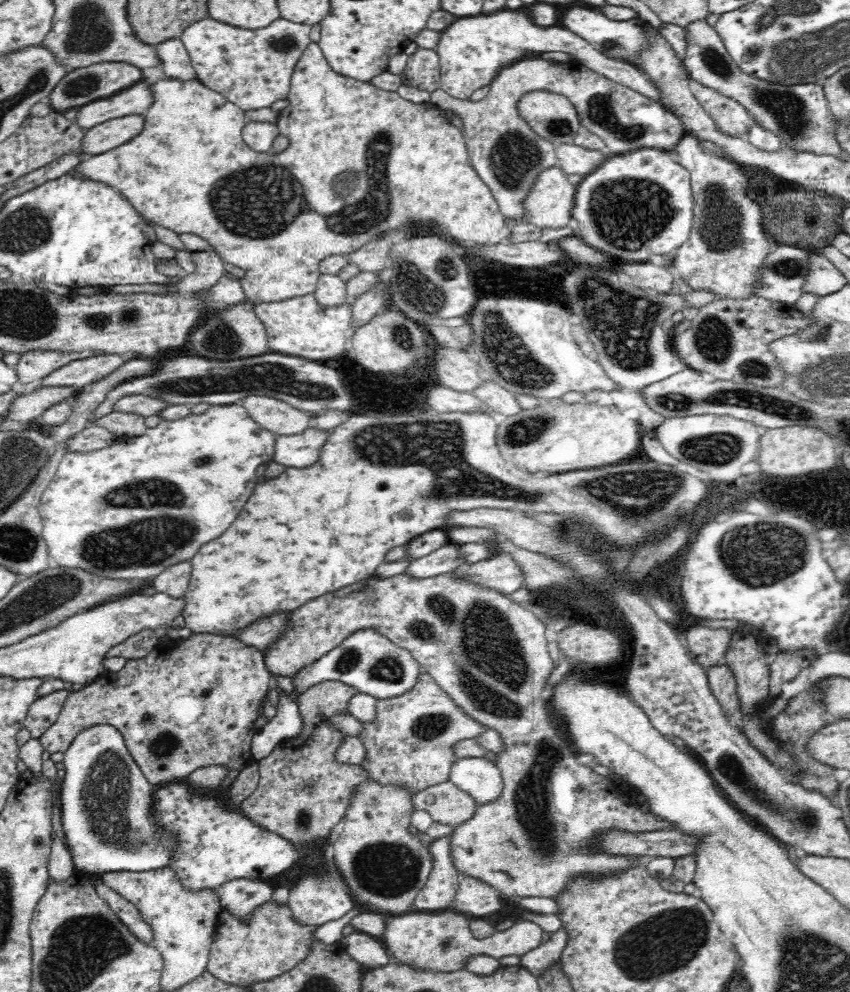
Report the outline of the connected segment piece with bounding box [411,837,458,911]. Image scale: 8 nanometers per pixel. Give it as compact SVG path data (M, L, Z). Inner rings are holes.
M442 837L429 846L433 869L426 884L414 898L411 910L444 911L452 908L458 890L458 869L451 857L450 843L450 837Z

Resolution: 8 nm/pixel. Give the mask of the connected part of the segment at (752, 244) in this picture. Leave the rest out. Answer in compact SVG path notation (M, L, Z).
M685 131L674 149L675 155L678 156L677 162L691 173L691 189L694 198L693 228L688 240L674 254L675 272L693 290L712 292L717 299L758 298L758 290L764 284L762 278L766 261L771 260L770 254L778 246L770 242L764 233L760 205L747 195L750 176L742 173L743 166L736 161L708 154L701 144L702 141L704 140L698 138L693 132Z

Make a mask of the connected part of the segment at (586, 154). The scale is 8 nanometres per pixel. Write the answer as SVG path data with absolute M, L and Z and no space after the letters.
M576 144L555 146L558 155L557 166L566 174L589 175L604 161L610 160L607 151L587 150Z

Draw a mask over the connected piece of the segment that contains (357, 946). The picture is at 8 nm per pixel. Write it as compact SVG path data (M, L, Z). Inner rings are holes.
M356 932L344 936L340 945L366 970L382 968L392 962L386 948L367 933Z

